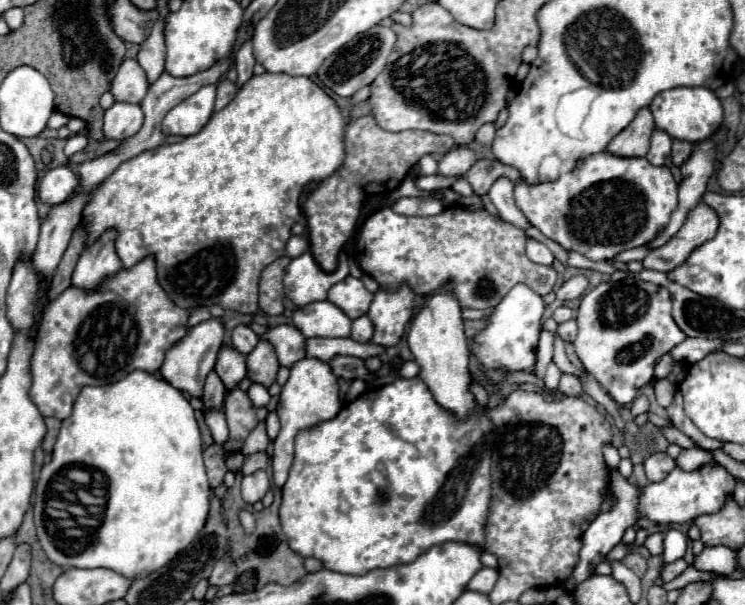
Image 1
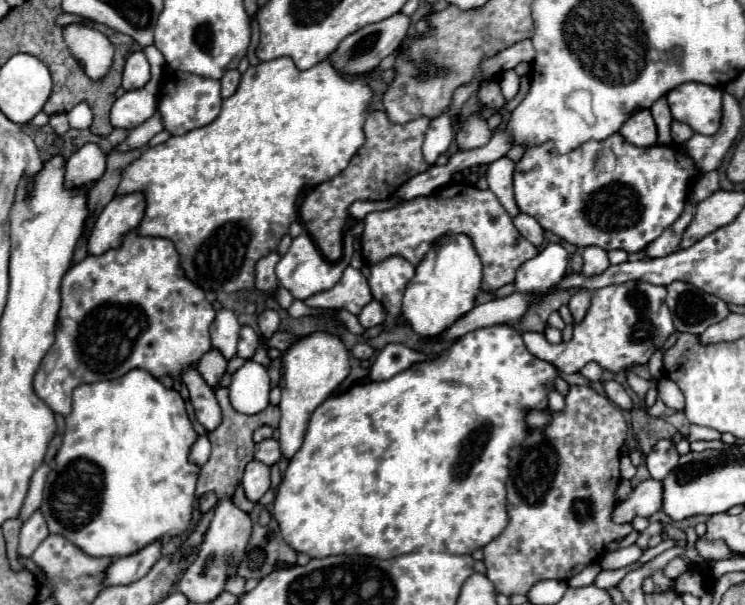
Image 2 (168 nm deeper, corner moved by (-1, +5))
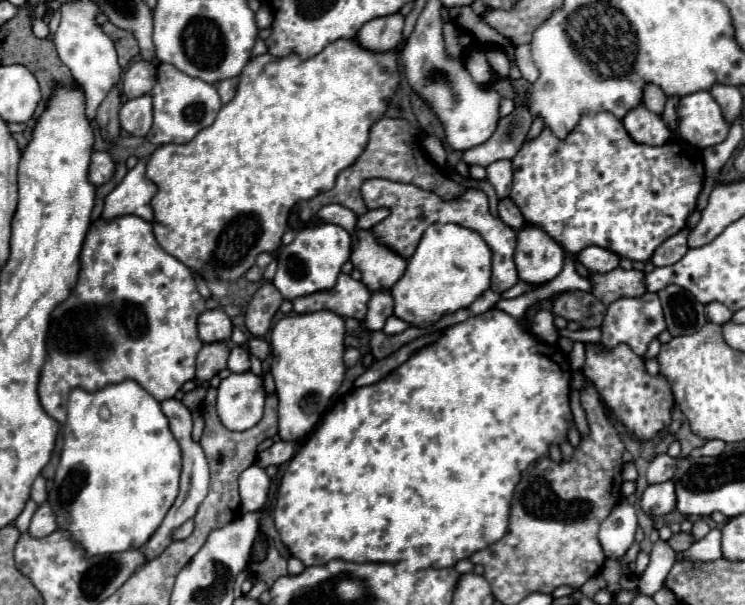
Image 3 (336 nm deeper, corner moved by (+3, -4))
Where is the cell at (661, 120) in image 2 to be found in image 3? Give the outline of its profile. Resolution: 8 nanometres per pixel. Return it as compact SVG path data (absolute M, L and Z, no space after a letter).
M646 83L644 85L644 97L642 97L642 101L644 101L644 105L650 111L654 111L654 113L660 115L662 109L664 109L664 103L666 103L666 95L664 95L664 91L658 85Z

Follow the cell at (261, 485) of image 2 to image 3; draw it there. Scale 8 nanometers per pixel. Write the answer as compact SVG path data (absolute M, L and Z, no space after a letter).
M252 465L238 475L240 483L240 511L250 513L250 511L260 511L268 499L270 491L270 477L266 471L258 465Z

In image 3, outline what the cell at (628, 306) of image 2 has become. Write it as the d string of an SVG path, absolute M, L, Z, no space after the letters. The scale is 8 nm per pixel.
M646 291L642 297L618 299L612 305L608 305L608 313L606 313L606 319L602 323L600 345L606 349L612 349L618 343L626 343L626 345L630 345L630 349L636 355L644 357L648 343L652 339L656 339L664 329L666 329L666 321L662 319L662 305L658 303L658 295Z

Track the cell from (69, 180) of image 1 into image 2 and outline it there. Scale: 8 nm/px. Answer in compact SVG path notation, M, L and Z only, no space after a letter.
M86 144L76 150L64 166L64 186L78 188L98 180L106 170L106 154L96 144Z

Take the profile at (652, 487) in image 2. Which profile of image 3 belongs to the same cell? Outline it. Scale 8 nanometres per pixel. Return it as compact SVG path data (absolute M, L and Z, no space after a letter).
M674 481L650 485L642 495L642 509L644 513L658 517L674 511L676 495L674 495Z

